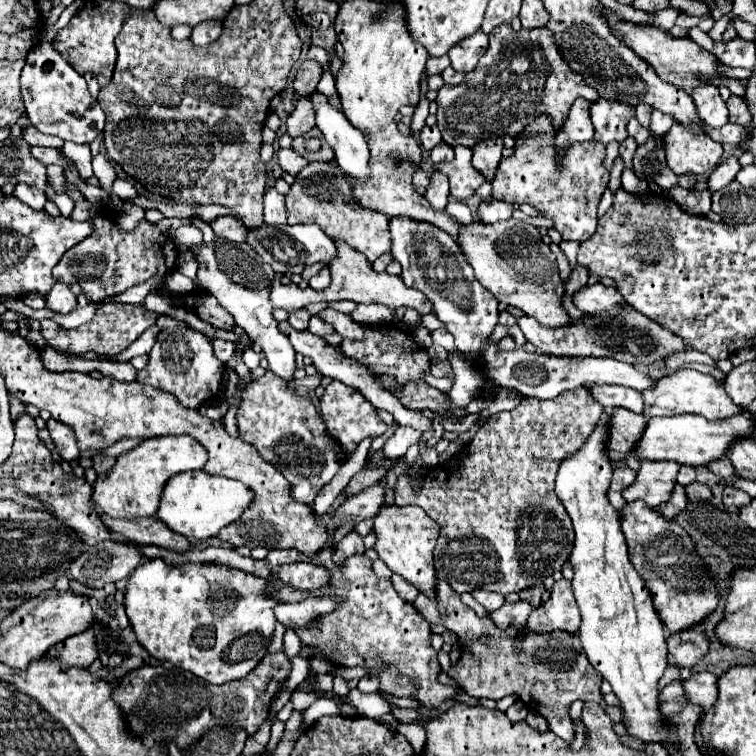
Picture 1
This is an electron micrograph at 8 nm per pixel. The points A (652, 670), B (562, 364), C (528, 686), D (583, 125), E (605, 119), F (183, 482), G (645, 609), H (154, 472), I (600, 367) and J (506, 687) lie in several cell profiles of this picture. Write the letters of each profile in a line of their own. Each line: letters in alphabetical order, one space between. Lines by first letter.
A G
B I
C J
D
E
F
H

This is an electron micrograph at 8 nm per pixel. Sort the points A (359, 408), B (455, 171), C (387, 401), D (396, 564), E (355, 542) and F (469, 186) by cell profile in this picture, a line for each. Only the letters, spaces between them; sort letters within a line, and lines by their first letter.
A
B F
C
D
E

